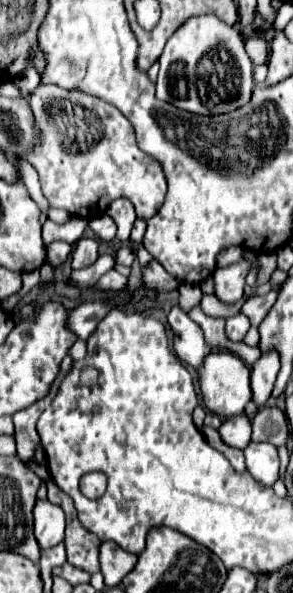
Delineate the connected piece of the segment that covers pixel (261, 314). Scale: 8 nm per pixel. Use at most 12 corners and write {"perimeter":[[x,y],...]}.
{"perimeter":[[277,290],[267,296],[251,296],[241,312],[259,326],[273,306]]}

